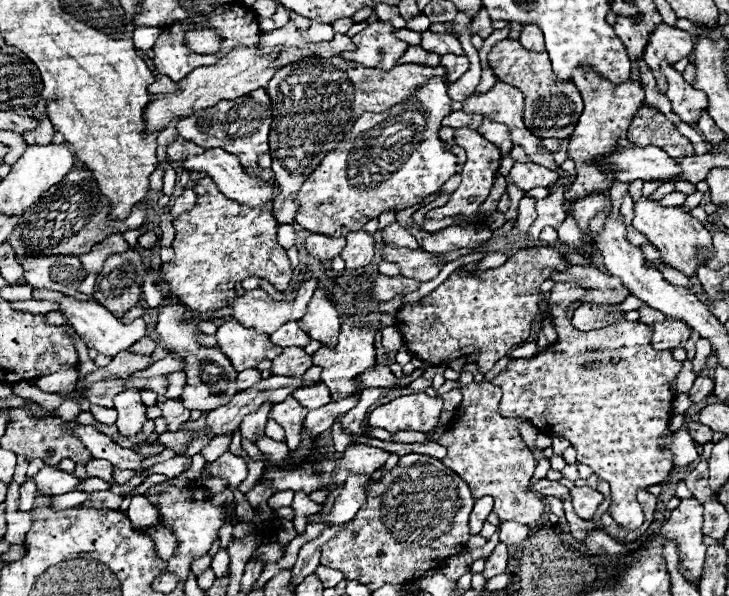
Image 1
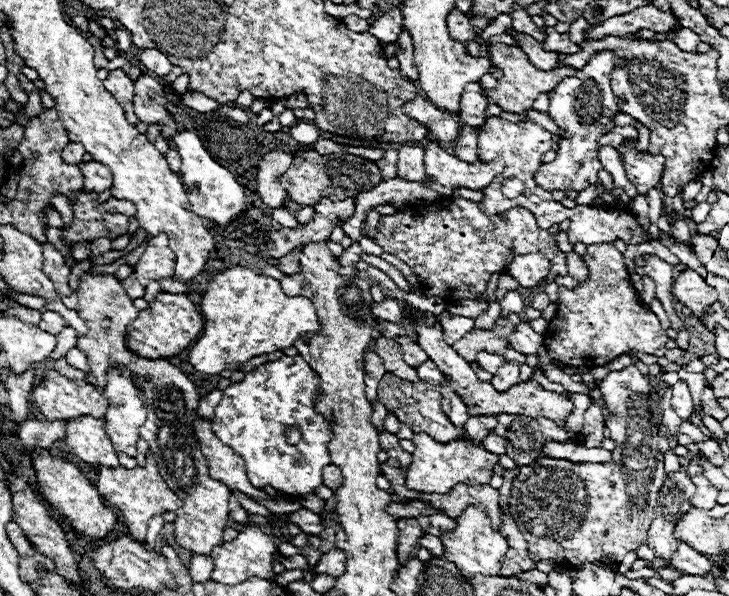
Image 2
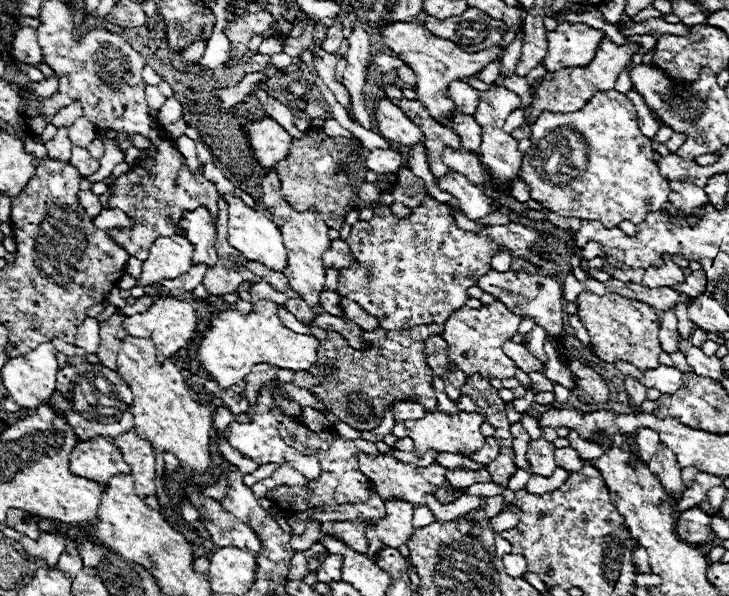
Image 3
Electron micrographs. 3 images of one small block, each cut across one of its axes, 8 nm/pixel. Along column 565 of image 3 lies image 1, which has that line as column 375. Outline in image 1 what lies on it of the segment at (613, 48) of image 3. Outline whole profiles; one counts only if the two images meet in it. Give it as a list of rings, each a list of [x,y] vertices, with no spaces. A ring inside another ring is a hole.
[[[408,46],[400,56],[398,66],[392,70],[378,68],[352,68],[350,60],[340,56],[332,58],[306,58],[286,68],[276,70],[274,78],[268,82],[266,90],[272,102],[272,130],[270,130],[270,156],[272,170],[278,182],[280,194],[274,200],[274,216],[278,224],[292,224],[298,212],[294,194],[306,182],[306,176],[318,168],[326,152],[334,150],[342,142],[344,134],[352,128],[354,116],[362,112],[384,112],[394,108],[406,96],[412,96],[426,80],[434,76],[446,78],[446,68],[438,66],[440,56],[426,52],[420,46]],[[414,64],[414,68],[410,66]],[[426,64],[426,66],[422,66]]]

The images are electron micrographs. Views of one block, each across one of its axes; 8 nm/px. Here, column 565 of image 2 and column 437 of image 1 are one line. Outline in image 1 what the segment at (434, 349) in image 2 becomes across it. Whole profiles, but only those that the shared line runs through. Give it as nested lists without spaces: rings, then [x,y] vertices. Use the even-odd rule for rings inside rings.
[[[422,392],[400,396],[372,410],[368,416],[368,426],[384,428],[388,432],[430,432],[438,424],[442,404],[444,402],[440,396],[428,396]]]

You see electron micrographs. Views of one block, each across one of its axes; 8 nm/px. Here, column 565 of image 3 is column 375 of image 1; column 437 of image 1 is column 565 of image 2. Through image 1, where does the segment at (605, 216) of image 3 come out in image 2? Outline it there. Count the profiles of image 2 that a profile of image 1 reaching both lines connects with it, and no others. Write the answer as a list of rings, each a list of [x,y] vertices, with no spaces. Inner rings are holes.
[[[598,52],[588,60],[582,70],[576,70],[574,76],[564,78],[552,92],[550,92],[550,110],[548,116],[558,124],[562,130],[562,138],[558,142],[558,154],[554,162],[542,164],[536,172],[536,184],[546,192],[554,190],[576,190],[582,192],[588,186],[598,186],[598,172],[602,164],[598,160],[598,140],[606,132],[610,132],[614,124],[614,116],[620,112],[616,96],[610,88],[610,74],[614,70],[614,54],[612,52]]]

